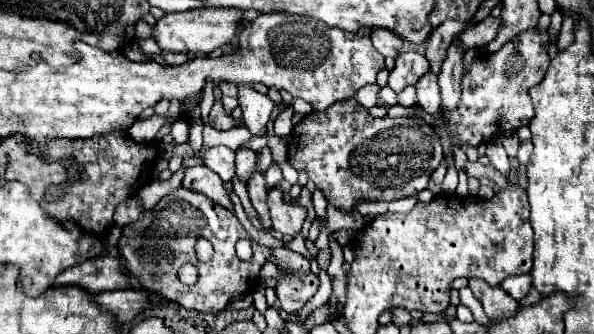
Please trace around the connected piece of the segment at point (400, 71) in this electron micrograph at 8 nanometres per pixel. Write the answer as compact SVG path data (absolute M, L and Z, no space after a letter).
M403 52L395 62L395 70L389 74L389 86L395 92L401 92L405 86L415 84L427 70L429 70L429 64L423 54Z

